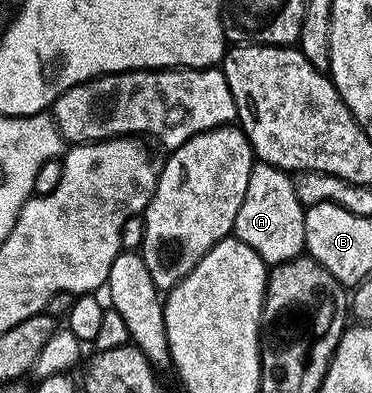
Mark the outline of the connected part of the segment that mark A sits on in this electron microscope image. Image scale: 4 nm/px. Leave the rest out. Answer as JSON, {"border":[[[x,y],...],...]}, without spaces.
{"border":[[[254,163],[251,178],[247,178],[247,194],[243,194],[243,206],[235,214],[232,235],[247,242],[255,254],[267,266],[282,264],[305,252],[305,210],[295,194],[293,176],[286,169],[273,164]]]}

